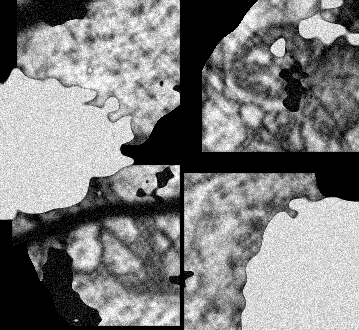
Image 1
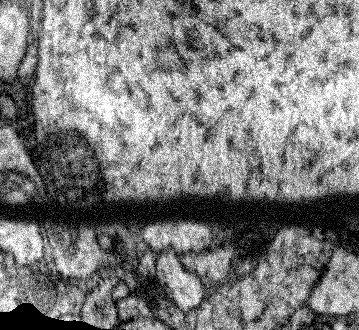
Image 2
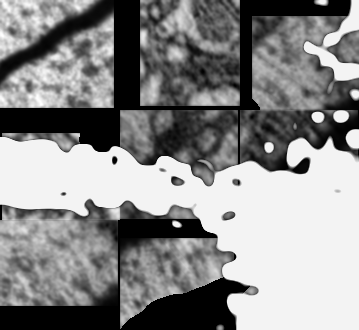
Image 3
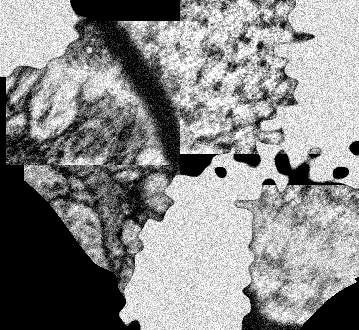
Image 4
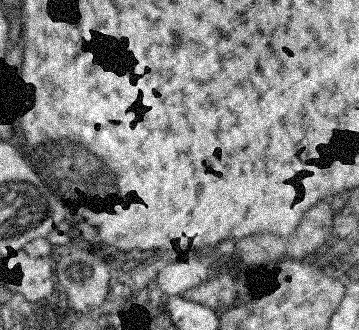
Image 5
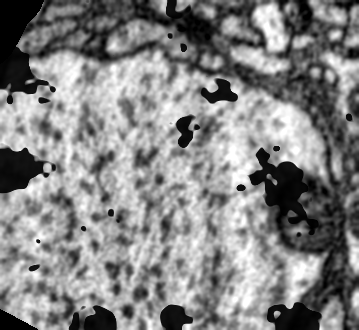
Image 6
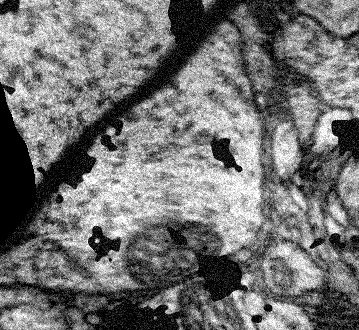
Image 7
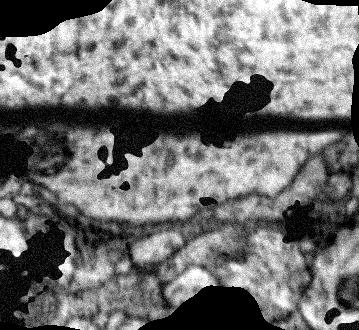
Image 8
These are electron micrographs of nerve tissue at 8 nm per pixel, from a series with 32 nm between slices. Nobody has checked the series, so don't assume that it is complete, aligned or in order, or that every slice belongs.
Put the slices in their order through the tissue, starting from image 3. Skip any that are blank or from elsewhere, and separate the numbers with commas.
3, 6, 2, 1, 5, 7, 4, 8

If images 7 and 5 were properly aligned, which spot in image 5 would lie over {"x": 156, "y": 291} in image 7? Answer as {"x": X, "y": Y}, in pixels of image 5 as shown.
{"x": 27, "y": 160}

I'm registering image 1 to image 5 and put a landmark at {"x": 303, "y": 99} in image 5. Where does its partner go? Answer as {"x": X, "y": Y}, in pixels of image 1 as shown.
{"x": 156, "y": 46}

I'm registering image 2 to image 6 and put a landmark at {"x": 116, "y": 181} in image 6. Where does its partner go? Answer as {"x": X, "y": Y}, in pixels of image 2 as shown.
{"x": 272, "y": 125}

